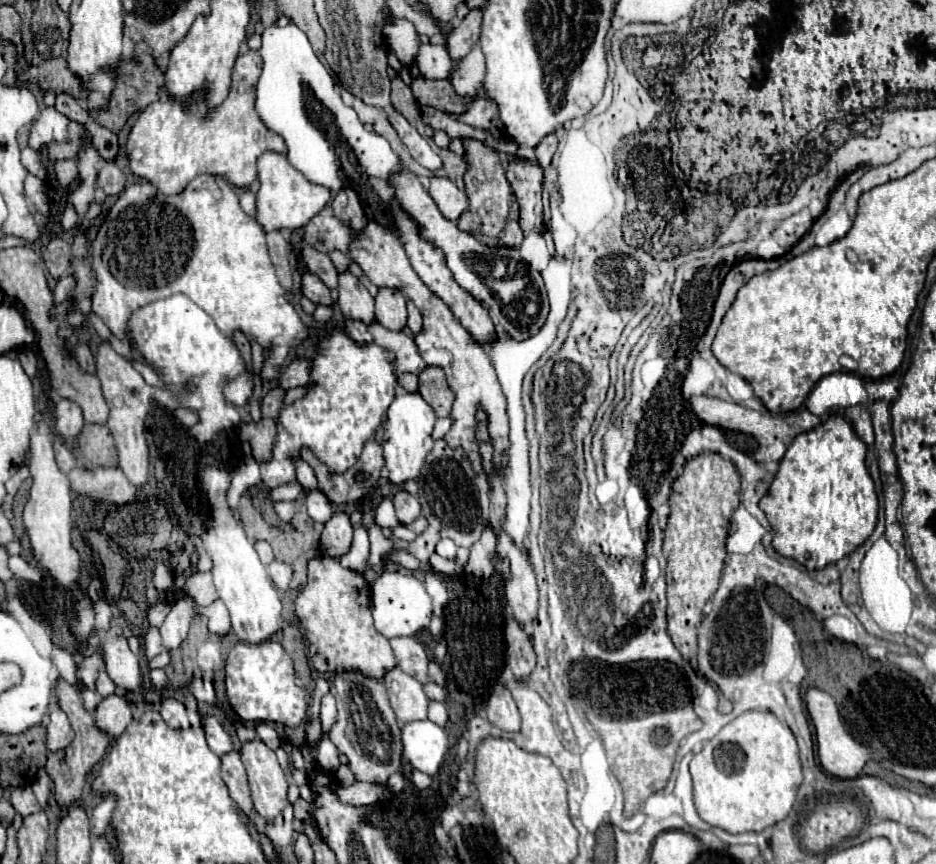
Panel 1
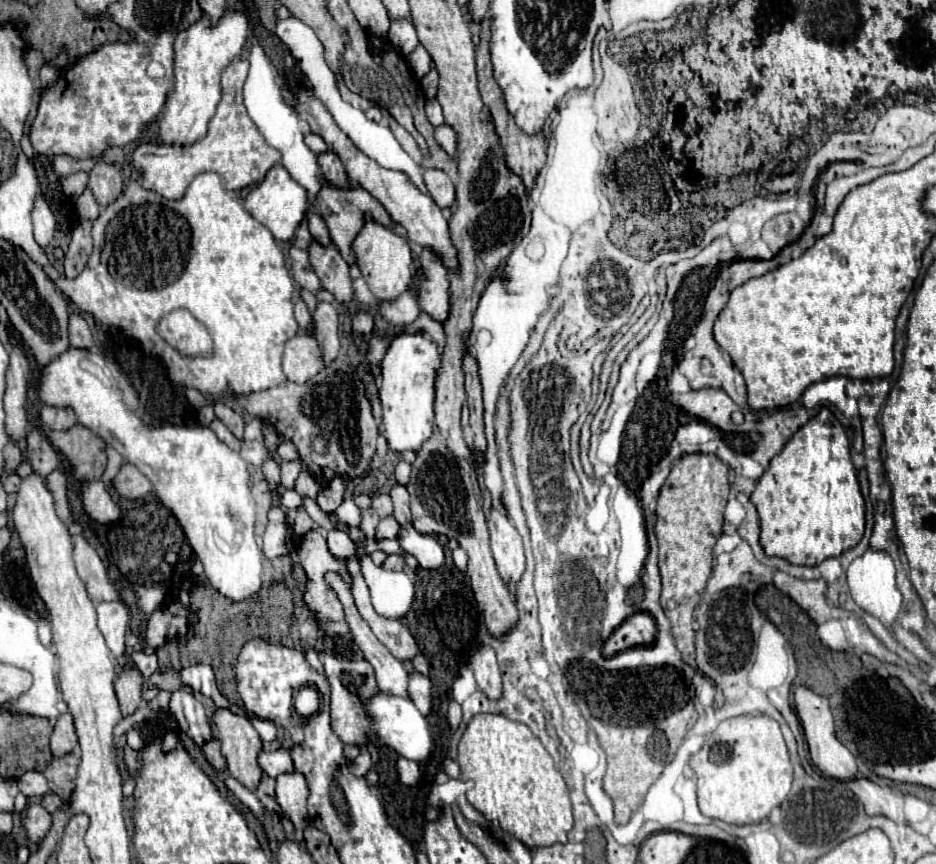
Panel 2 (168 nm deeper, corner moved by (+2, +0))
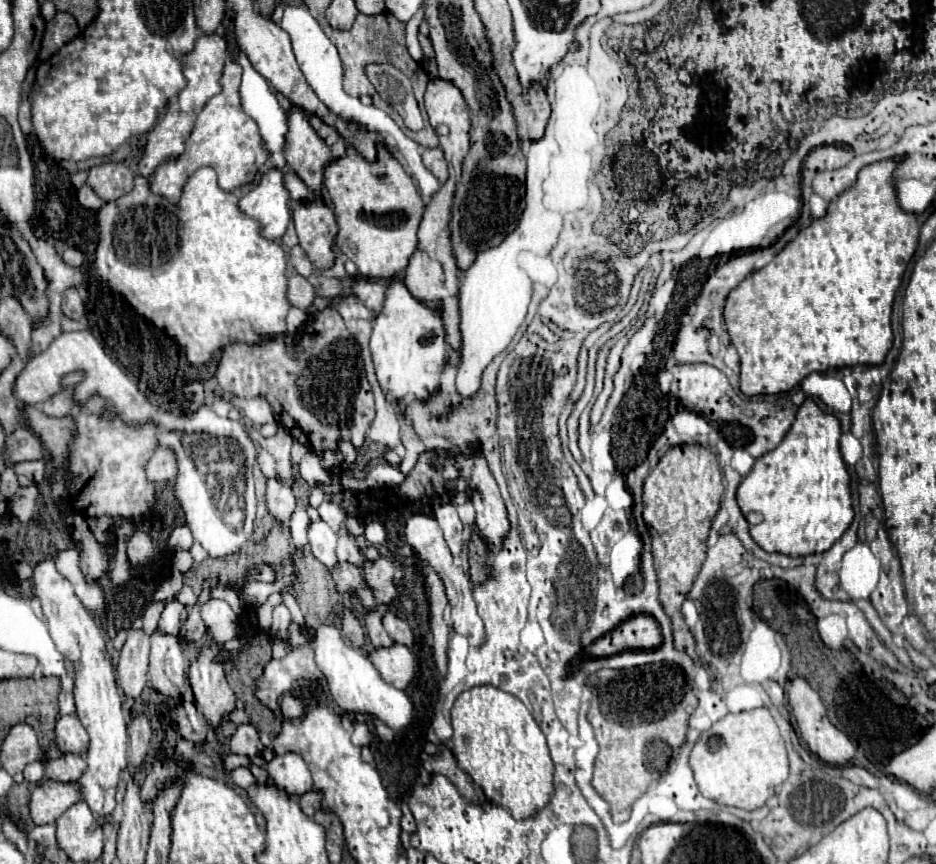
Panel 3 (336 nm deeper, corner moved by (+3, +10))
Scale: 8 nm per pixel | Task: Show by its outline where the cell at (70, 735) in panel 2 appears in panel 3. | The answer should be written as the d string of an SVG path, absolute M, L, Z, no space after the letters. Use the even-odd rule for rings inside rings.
M76 714L60 716L56 722L56 744L62 752L84 752L88 748L88 732Z

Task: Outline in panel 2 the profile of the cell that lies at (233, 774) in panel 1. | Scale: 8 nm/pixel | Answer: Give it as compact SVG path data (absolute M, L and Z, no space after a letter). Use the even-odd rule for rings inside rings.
M213 738L213 740L207 740L203 744L203 754L207 758L207 762L215 768L215 770L223 770L225 768L225 760L221 758L221 750L219 750L219 742Z

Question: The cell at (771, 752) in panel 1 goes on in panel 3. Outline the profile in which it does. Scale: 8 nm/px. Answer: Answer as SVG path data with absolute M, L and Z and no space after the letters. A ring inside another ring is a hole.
M756 708L740 714L726 714L706 730L690 754L690 766L702 796L742 810L756 810L766 804L776 786L788 778L788 754L772 714Z

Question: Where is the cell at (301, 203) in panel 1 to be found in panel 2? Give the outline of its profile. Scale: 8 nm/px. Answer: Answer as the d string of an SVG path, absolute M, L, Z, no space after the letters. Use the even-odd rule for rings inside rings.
M273 166L267 172L267 176L263 178L263 182L247 194L245 210L257 222L261 222L265 228L269 228L271 234L275 236L275 240L293 240L295 230L307 212L307 192L303 186L293 182L293 178L289 176L289 172L283 166Z

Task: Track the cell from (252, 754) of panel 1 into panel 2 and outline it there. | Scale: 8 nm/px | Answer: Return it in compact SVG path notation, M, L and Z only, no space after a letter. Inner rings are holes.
M217 708L213 714L213 730L221 742L221 754L227 770L249 790L255 790L261 780L257 756L261 752L261 738L245 716L233 714L229 708Z

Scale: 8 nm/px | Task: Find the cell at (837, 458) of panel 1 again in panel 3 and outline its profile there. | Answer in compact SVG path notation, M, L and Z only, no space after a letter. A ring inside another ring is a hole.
M806 398L806 402L798 408L796 420L784 440L772 452L760 456L752 472L742 480L736 498L744 516L750 516L752 512L762 514L764 520L760 524L750 526L750 534L754 542L766 552L780 552L786 556L822 554L832 548L850 526L854 518L854 508L850 494L850 474L846 470L838 444L840 434L842 430L838 418L834 414L824 412L812 398Z

